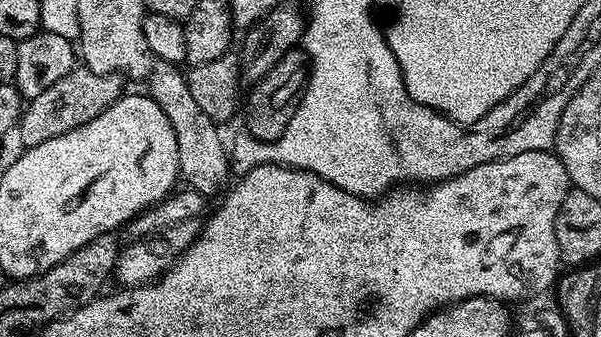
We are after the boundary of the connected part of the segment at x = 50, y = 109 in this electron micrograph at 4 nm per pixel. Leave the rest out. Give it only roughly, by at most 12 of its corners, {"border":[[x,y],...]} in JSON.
{"border":[[74,68],[22,109],[21,146],[55,140],[123,93],[122,75]]}

